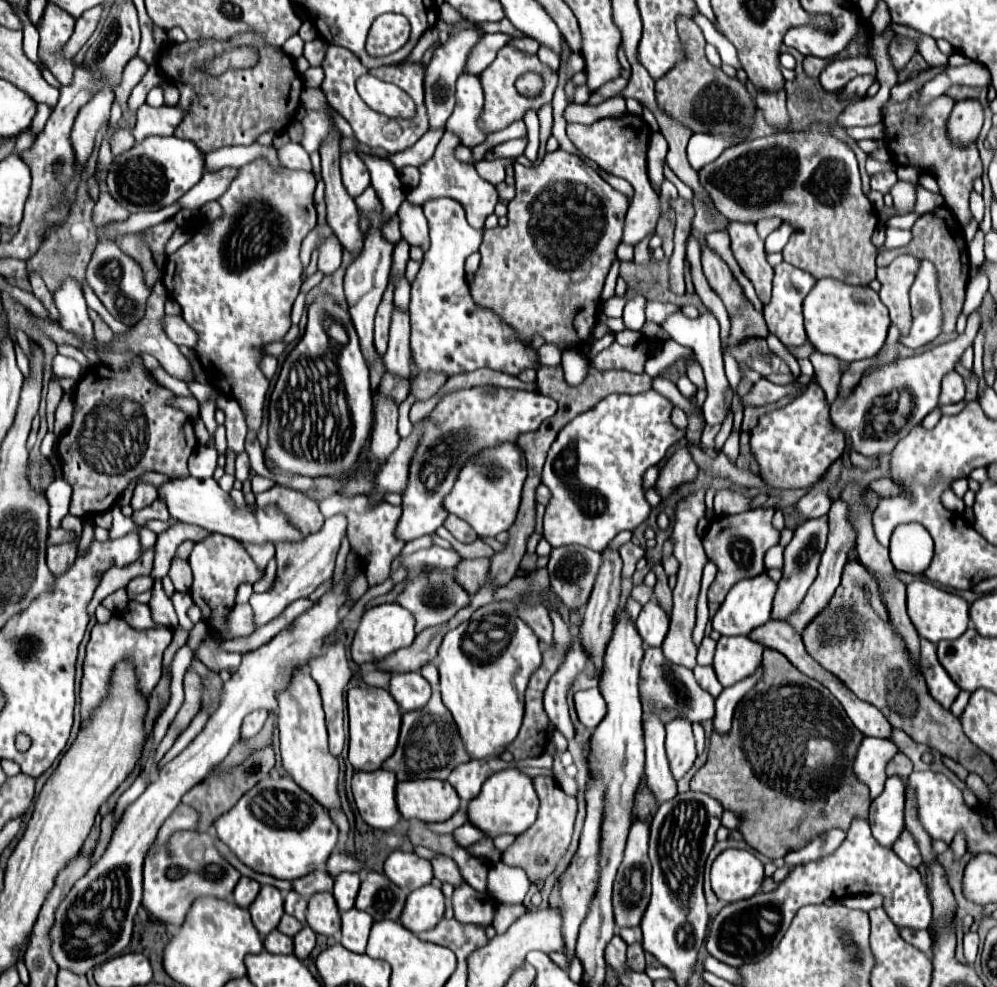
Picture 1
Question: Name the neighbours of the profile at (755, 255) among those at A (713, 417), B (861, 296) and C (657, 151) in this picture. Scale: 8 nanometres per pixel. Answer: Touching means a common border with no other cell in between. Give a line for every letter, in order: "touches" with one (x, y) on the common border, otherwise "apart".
A: apart
B: apart
C: apart

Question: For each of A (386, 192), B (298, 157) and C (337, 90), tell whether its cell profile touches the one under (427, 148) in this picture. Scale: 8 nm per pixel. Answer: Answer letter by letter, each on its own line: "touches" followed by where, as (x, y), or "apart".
A: touches (393, 163)
B: apart
C: touches (412, 145)

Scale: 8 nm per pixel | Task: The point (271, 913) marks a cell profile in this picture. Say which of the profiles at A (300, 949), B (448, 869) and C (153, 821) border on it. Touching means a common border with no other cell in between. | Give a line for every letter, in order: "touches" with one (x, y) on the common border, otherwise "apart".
A: apart
B: apart
C: apart

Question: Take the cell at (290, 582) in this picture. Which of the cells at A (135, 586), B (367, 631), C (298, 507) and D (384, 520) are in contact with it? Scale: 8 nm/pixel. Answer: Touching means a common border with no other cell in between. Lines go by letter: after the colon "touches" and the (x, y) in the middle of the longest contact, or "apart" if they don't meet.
A: apart
B: apart
C: touches (317, 530)
D: touches (346, 518)

